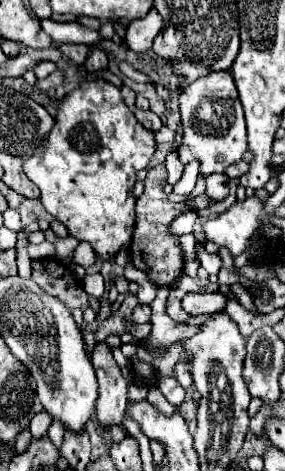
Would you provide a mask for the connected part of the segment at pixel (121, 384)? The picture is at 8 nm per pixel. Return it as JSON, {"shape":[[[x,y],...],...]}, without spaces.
{"shape":[[[105,342],[97,344],[91,352],[91,364],[99,380],[99,400],[97,400],[97,420],[103,430],[119,426],[123,422],[129,380],[121,374],[113,360],[113,354]]]}

